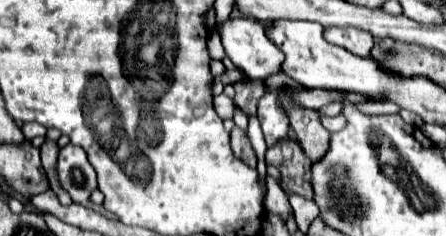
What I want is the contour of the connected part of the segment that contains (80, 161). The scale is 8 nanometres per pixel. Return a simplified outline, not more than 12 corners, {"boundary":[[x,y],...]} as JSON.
{"boundary":[[65,145],[57,171],[75,203],[89,201],[97,175],[83,147]]}

